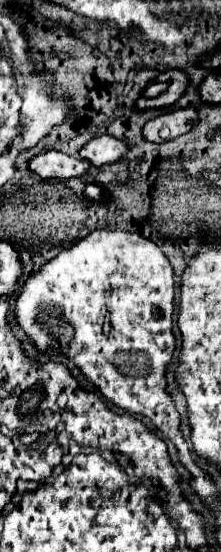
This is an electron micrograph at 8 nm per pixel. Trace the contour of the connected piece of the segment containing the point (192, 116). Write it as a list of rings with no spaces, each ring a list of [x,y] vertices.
[[[193,107],[159,115],[145,123],[143,137],[151,143],[163,143],[163,141],[175,139],[175,137],[187,133],[193,127],[195,119],[197,119],[197,111]]]

